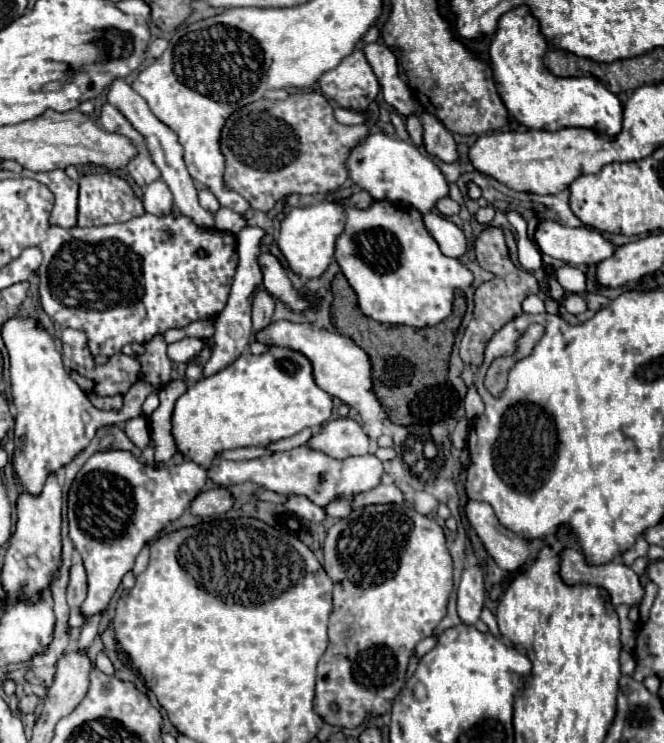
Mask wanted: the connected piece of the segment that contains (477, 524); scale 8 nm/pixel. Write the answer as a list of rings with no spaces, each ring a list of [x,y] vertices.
[[[470,499],[464,511],[468,523],[484,543],[486,553],[496,561],[498,567],[510,573],[518,571],[530,559],[536,559],[540,549],[546,545],[544,539],[524,539],[502,527],[494,515],[494,509],[484,501]]]

